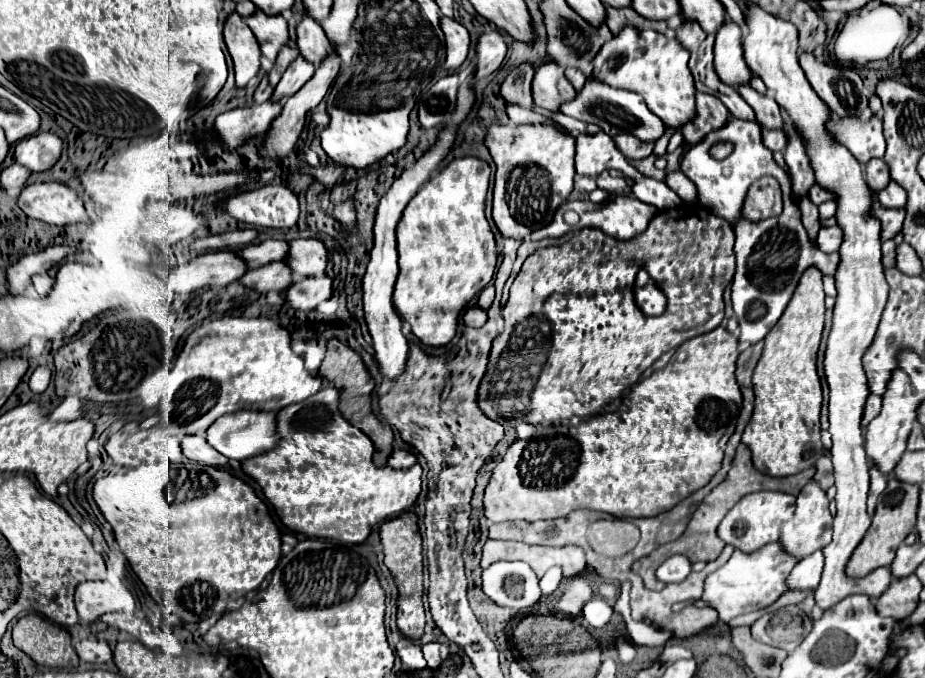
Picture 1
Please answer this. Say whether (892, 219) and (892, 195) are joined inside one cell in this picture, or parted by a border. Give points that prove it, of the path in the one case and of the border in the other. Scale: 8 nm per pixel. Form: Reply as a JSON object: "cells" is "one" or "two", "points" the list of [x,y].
{"cells":"two","points":[[876,195],[877,200],[879,201],[879,204],[882,207],[888,209],[904,208]]}

